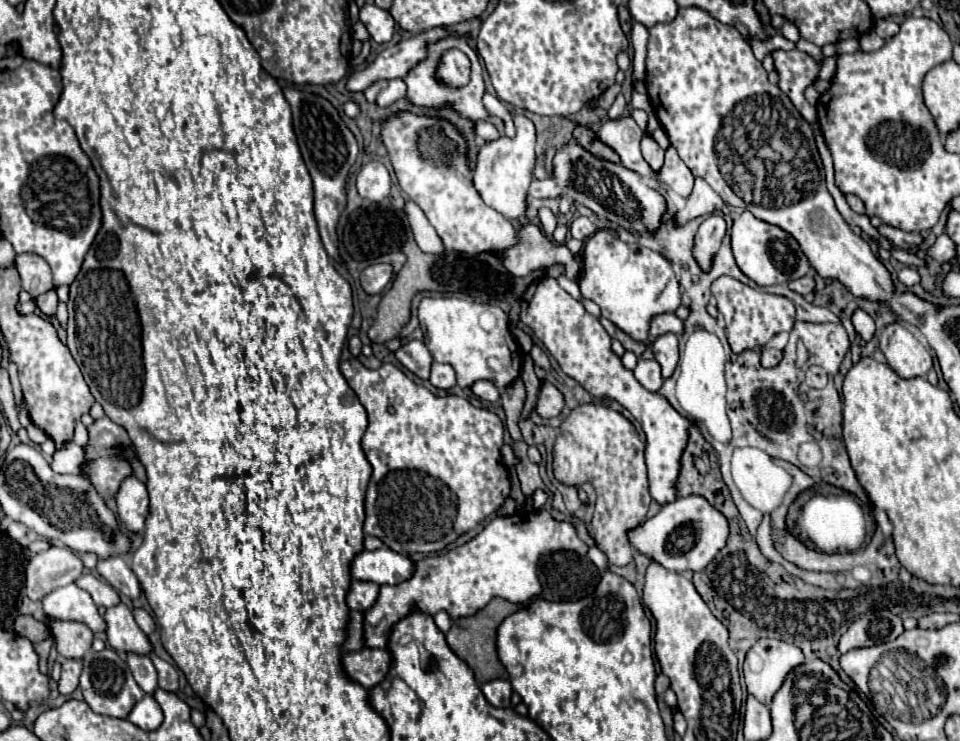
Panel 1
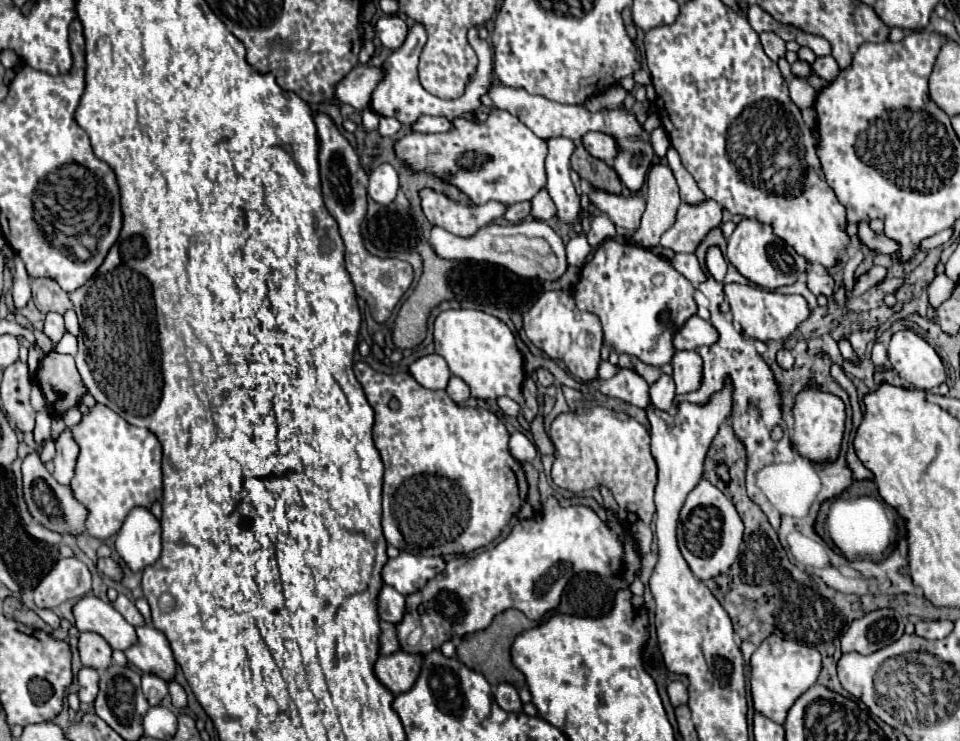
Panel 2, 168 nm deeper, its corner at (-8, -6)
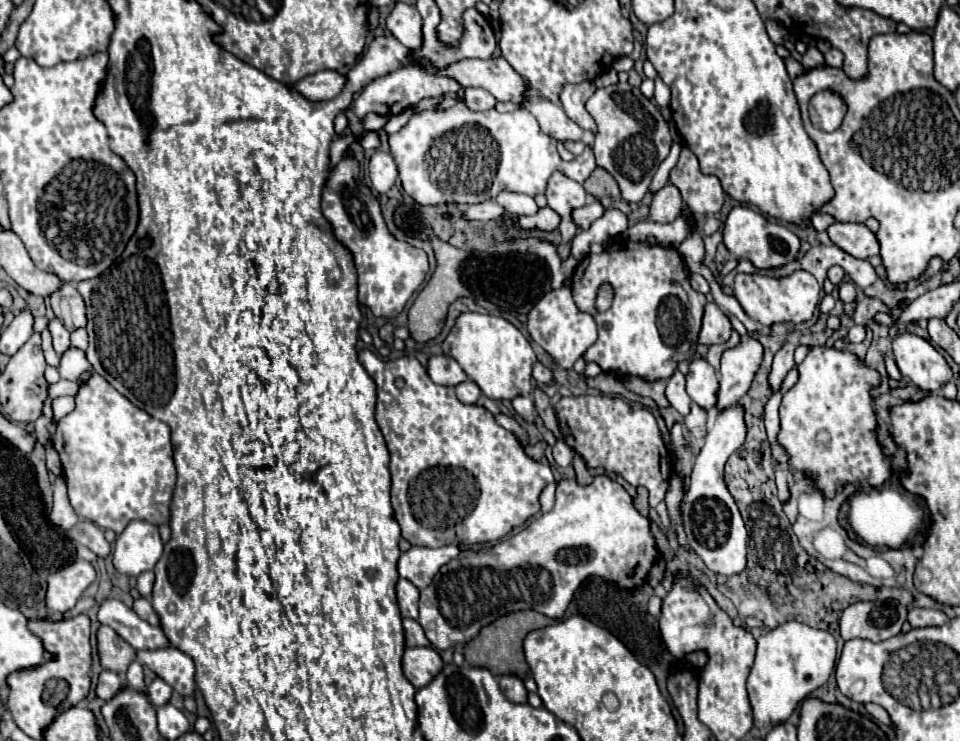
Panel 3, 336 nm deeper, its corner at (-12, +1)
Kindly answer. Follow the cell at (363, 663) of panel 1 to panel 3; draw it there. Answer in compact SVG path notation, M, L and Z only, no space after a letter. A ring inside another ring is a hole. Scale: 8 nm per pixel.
M428 646L428 648L406 648L402 658L404 676L410 680L410 684L418 690L426 684L430 684L442 670L444 662L440 654Z

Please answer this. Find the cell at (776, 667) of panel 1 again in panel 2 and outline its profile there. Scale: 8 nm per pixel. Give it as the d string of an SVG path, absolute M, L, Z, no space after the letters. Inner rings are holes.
M768 637L750 659L752 677L750 677L750 693L754 701L754 709L766 715L776 723L784 723L788 709L792 703L816 683L820 673L820 653L806 645L798 645L794 641L784 641L780 637Z

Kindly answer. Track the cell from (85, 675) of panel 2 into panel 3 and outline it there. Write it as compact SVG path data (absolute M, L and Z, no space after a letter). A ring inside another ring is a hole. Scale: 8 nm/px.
M104 670L98 678L98 686L96 686L96 694L102 700L110 700L114 694L118 694L122 688L126 688L126 678L122 678L116 672Z

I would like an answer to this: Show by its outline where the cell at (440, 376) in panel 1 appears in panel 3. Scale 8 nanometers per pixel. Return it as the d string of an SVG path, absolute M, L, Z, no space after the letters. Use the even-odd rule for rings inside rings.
M468 380L468 382L462 382L456 386L456 396L464 404L476 404L476 400L480 396L480 388L472 380Z

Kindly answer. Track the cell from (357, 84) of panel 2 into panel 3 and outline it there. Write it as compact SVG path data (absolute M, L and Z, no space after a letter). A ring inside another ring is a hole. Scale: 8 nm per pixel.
M322 70L318 74L302 78L296 84L290 84L290 88L312 102L322 102L322 100L330 100L338 96L342 92L342 82L346 82L342 74L334 70Z

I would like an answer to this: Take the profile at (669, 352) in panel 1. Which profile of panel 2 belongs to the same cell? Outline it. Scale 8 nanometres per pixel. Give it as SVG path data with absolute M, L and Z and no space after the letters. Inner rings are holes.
M676 351L672 357L674 367L674 381L676 381L676 393L690 393L700 387L702 381L702 359L696 351Z

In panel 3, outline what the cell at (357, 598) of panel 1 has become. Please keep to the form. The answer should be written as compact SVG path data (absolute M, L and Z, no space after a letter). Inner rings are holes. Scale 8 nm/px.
M400 578L396 584L396 594L398 594L398 606L402 612L402 618L418 618L418 588L410 582Z

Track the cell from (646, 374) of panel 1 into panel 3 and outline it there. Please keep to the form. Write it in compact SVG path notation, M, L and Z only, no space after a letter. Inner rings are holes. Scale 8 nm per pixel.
M676 372L670 380L668 380L668 386L666 386L666 398L670 402L670 406L674 410L678 410L682 416L688 416L690 414L690 396L686 392L686 380L682 376L682 372Z

